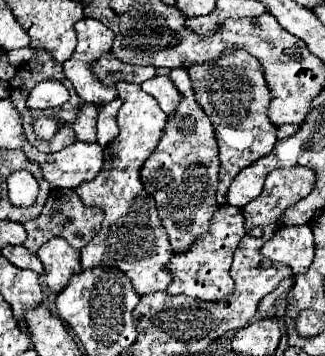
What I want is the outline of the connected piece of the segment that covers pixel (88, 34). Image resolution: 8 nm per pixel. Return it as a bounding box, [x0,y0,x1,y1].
[62,18,118,104]

